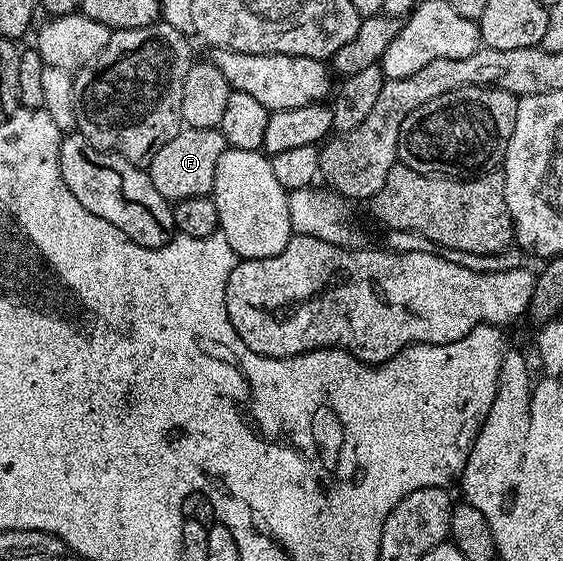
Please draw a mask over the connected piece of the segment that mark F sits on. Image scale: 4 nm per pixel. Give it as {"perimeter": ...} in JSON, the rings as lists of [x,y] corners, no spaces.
{"perimeter":[[[182,128],[177,138],[169,138],[157,154],[148,160],[145,171],[157,189],[157,194],[169,202],[210,196],[213,190],[213,174],[217,172],[217,158],[229,147],[227,139],[218,128]]]}

